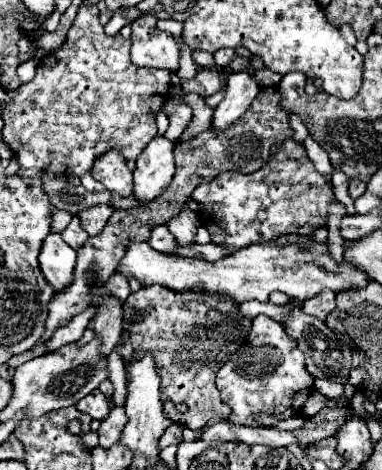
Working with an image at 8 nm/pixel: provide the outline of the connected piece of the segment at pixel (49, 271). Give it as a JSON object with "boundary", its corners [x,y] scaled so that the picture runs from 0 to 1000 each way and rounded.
{"boundary":[[[128,496],[118,504],[102,538],[102,568],[139,619],[160,619],[175,602],[186,602],[196,547],[196,530],[186,530],[154,496]]]}

